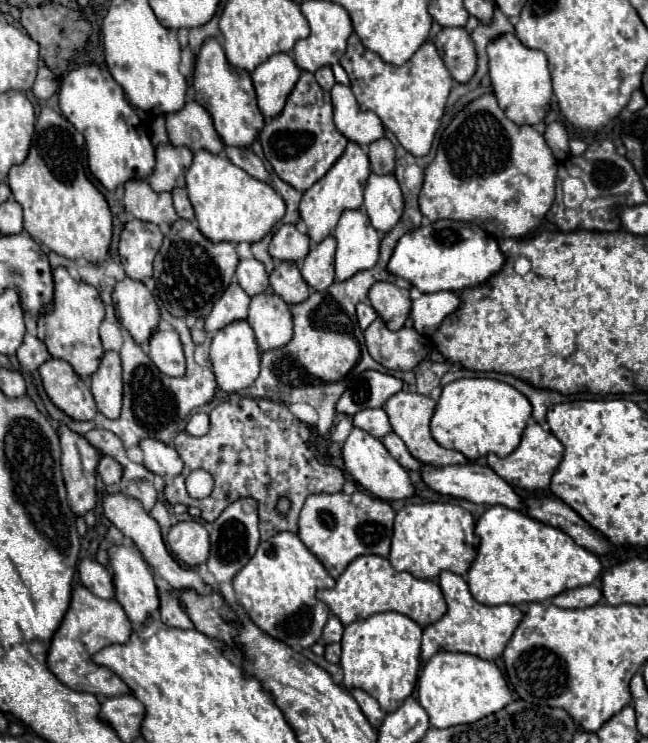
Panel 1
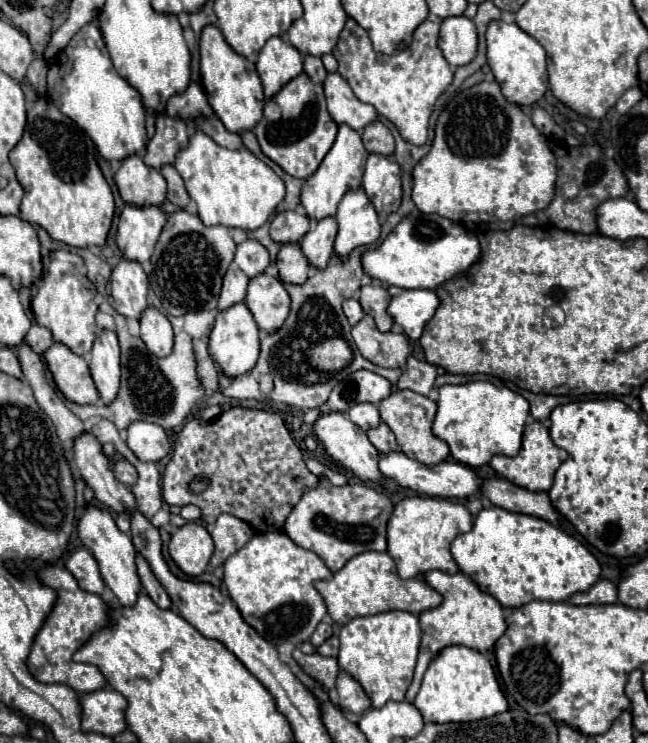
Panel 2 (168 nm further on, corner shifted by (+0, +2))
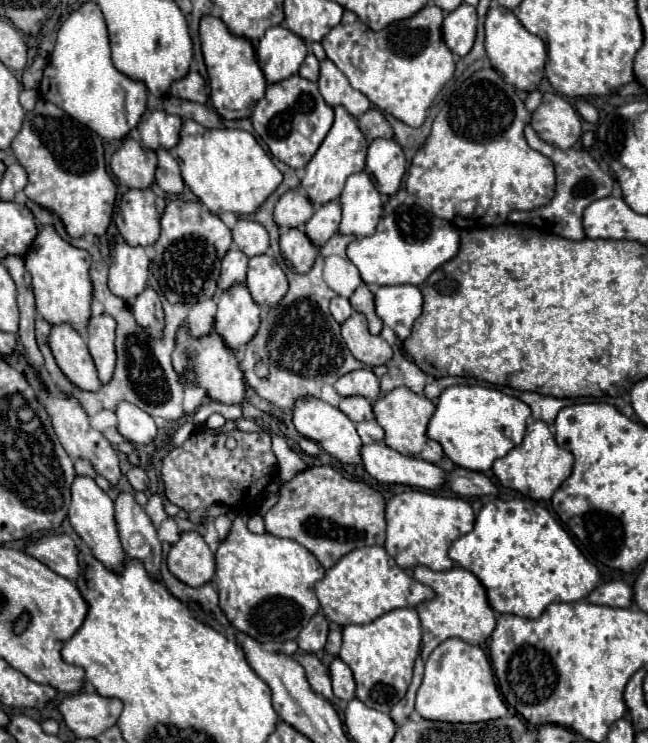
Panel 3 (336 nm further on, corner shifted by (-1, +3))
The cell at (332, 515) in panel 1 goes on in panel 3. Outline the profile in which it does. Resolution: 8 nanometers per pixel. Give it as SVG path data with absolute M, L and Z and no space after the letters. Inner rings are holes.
M313 466L283 482L277 504L263 520L269 534L299 542L325 570L329 570L343 554L355 548L385 544L383 506L383 496L365 482L347 480L331 466Z

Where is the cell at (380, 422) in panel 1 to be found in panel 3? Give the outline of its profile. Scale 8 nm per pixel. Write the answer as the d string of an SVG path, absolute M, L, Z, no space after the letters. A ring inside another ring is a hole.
M347 396L341 398L339 410L349 416L353 422L363 422L363 420L373 420L373 408L371 402L363 396Z

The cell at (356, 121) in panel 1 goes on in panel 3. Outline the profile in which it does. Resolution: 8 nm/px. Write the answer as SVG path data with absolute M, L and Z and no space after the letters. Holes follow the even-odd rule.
M325 58L325 60L321 60L321 74L319 74L319 92L323 94L323 98L325 98L325 102L329 104L329 106L345 106L347 108L347 112L349 114L353 114L353 116L359 116L359 114L363 114L363 112L367 112L369 110L369 106L371 106L371 102L367 100L367 96L365 94L361 94L359 90L355 90L349 82L347 82L347 76L329 60L329 58Z

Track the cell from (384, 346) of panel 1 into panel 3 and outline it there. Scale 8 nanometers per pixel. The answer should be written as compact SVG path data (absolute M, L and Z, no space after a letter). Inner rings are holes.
M353 312L341 324L341 336L343 336L347 348L351 350L351 354L367 366L387 364L393 356L391 346L381 336L369 334L367 320L359 312Z

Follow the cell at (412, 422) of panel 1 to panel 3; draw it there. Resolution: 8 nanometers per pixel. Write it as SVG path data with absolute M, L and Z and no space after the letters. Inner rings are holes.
M399 386L399 388L391 390L389 394L385 394L383 398L379 398L377 402L373 402L375 422L385 430L385 444L403 456L421 458L421 460L435 464L443 458L443 448L439 442L429 440L425 436L425 430L427 430L427 424L429 424L433 412L435 412L435 404L431 400L427 400L421 394L411 392L405 386Z

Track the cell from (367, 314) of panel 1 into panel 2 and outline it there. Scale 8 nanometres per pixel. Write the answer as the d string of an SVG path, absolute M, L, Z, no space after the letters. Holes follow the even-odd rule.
M346 299L346 303L342 307L344 307L344 313L346 313L350 325L356 325L366 315L364 309L362 309L362 305L358 303L358 299Z

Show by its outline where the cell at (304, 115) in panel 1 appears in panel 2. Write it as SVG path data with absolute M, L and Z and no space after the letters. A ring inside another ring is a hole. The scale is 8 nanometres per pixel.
M300 73L296 79L286 83L286 87L282 87L278 95L266 101L264 117L254 127L254 133L266 157L280 165L288 175L304 181L314 175L314 171L320 167L322 159L334 145L338 125L332 121L326 109L322 85L314 83L306 73Z

